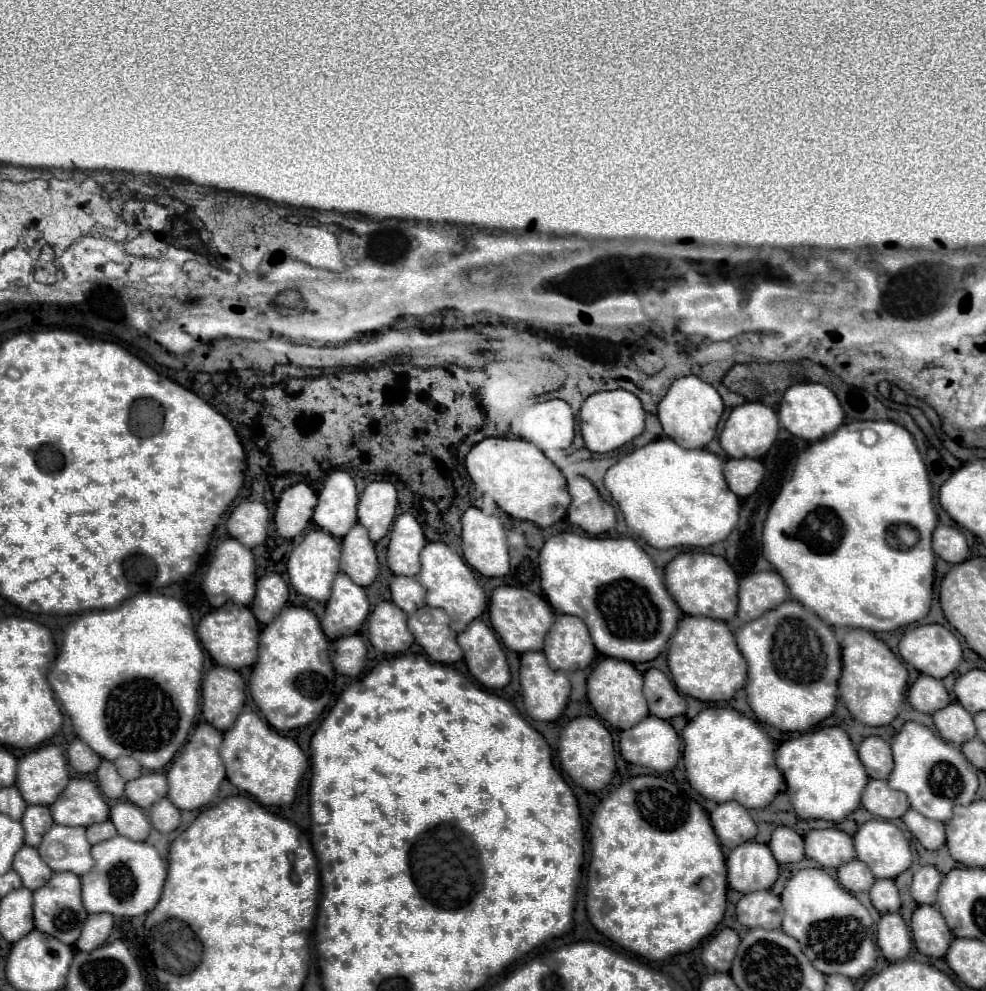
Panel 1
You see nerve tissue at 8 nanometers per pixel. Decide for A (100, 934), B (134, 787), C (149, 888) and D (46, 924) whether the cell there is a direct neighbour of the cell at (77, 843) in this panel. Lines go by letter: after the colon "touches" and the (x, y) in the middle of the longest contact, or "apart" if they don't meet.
A: apart
B: apart
C: touches (93, 860)
D: touches (69, 872)

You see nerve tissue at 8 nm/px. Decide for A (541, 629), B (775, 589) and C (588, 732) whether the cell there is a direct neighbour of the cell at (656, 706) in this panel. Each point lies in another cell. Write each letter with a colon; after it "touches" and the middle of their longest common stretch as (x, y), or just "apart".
A: apart
B: apart
C: apart

